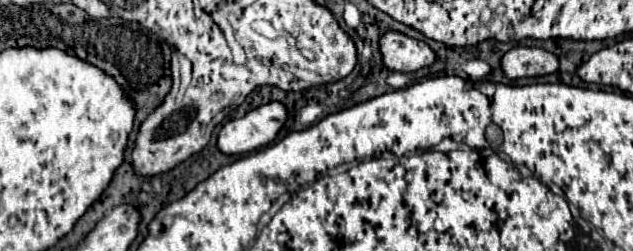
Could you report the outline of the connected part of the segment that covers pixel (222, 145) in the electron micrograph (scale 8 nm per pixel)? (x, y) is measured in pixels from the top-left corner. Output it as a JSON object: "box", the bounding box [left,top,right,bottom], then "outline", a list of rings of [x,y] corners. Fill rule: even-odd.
{"box":[218,101,288,155],"outline":[[[270,101],[248,111],[240,119],[228,121],[218,135],[218,149],[226,155],[250,153],[276,139],[288,119],[288,109],[280,101]]]}

